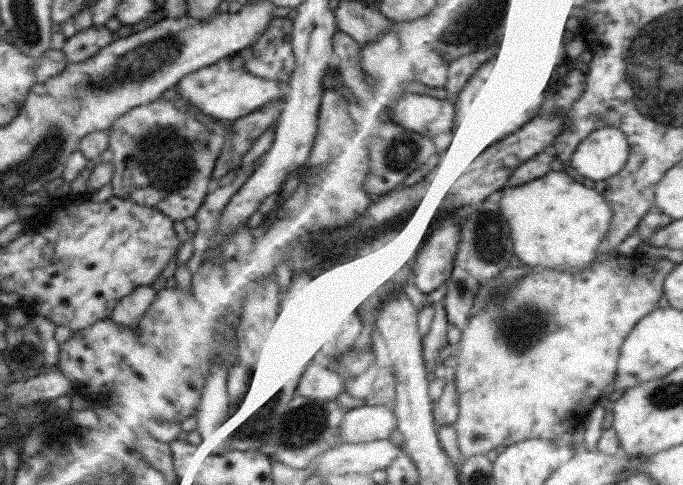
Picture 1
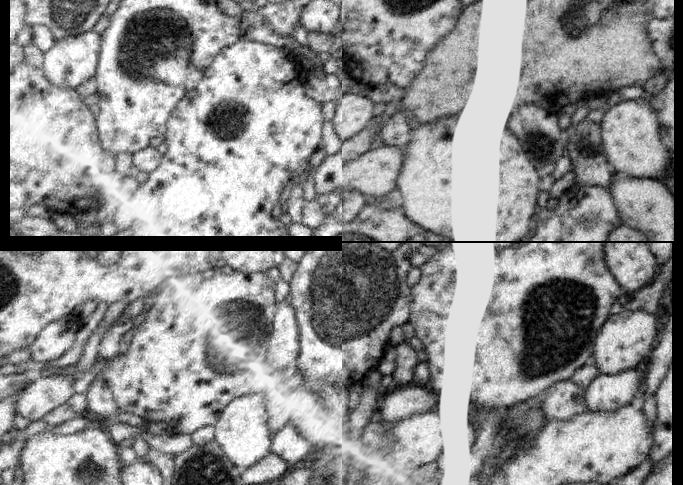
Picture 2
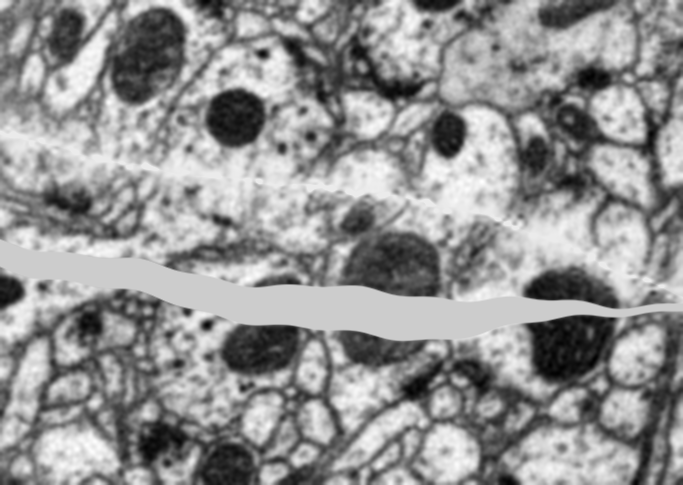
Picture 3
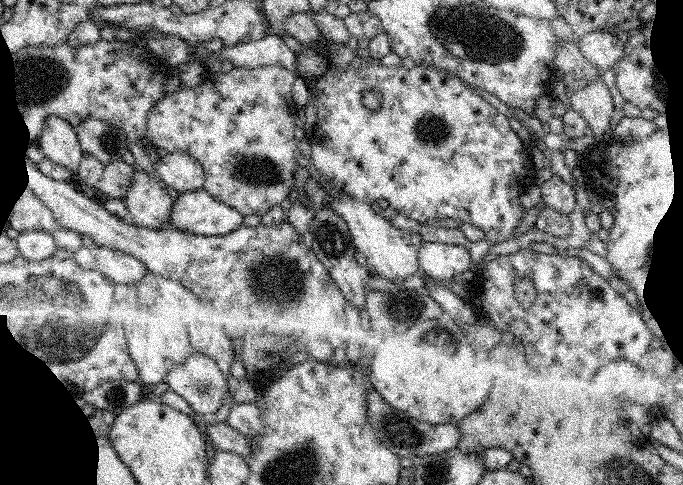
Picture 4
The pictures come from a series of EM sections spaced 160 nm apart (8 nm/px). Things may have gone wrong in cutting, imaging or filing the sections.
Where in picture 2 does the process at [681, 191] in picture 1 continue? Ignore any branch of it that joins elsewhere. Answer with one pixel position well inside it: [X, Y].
[630, 128]

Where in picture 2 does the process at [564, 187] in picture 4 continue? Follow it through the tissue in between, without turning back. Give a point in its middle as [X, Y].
[320, 14]

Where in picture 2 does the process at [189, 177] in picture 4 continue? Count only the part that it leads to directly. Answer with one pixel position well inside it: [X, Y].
[243, 429]

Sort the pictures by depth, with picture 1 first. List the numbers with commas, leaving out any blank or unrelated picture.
1, 2, 3, 4

